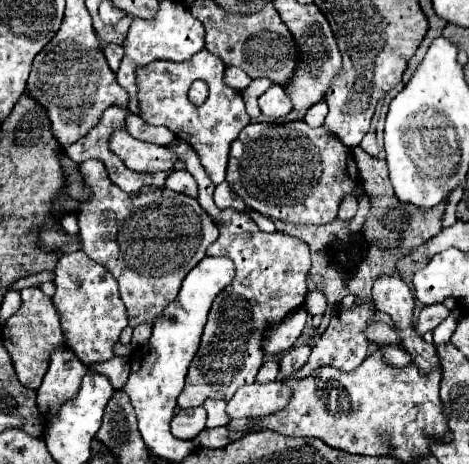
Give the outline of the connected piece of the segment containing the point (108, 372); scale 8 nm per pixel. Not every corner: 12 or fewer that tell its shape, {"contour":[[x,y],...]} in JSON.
{"contour":[[111,358],[89,370],[105,374],[117,390],[125,386],[131,366],[127,358]]}

